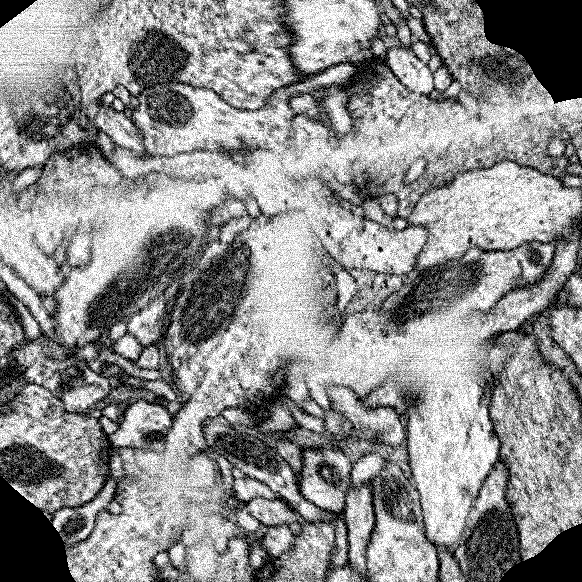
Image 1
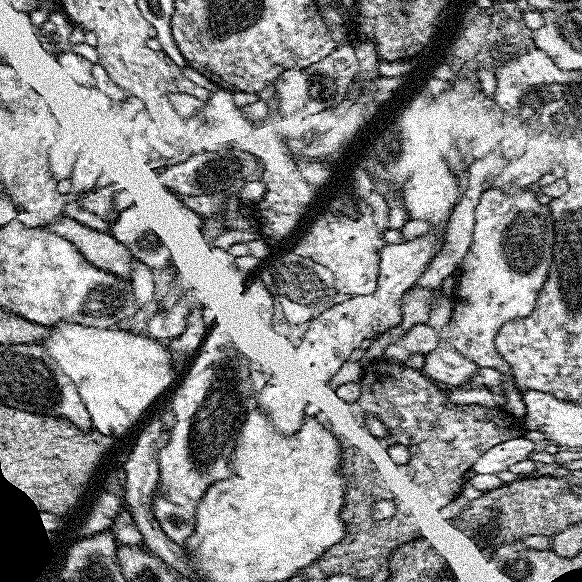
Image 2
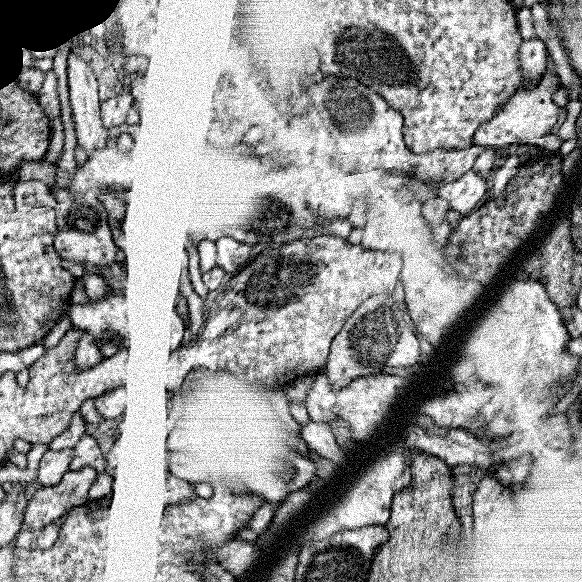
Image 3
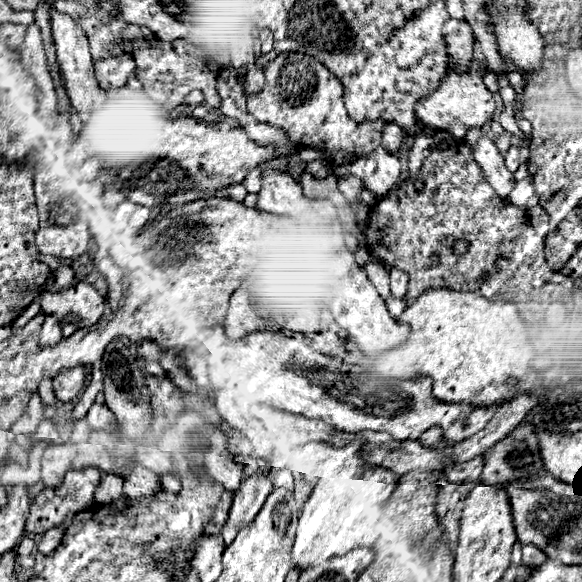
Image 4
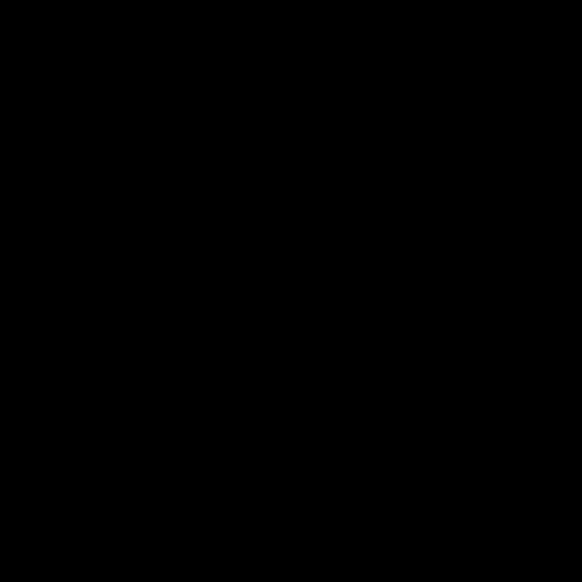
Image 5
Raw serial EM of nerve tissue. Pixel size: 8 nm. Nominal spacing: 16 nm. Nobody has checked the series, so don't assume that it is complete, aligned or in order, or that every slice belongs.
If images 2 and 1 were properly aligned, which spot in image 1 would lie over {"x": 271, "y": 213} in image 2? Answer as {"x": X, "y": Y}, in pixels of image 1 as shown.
{"x": 248, "y": 394}

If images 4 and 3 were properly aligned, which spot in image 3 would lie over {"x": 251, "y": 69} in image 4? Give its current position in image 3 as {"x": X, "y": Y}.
{"x": 294, "y": 90}

